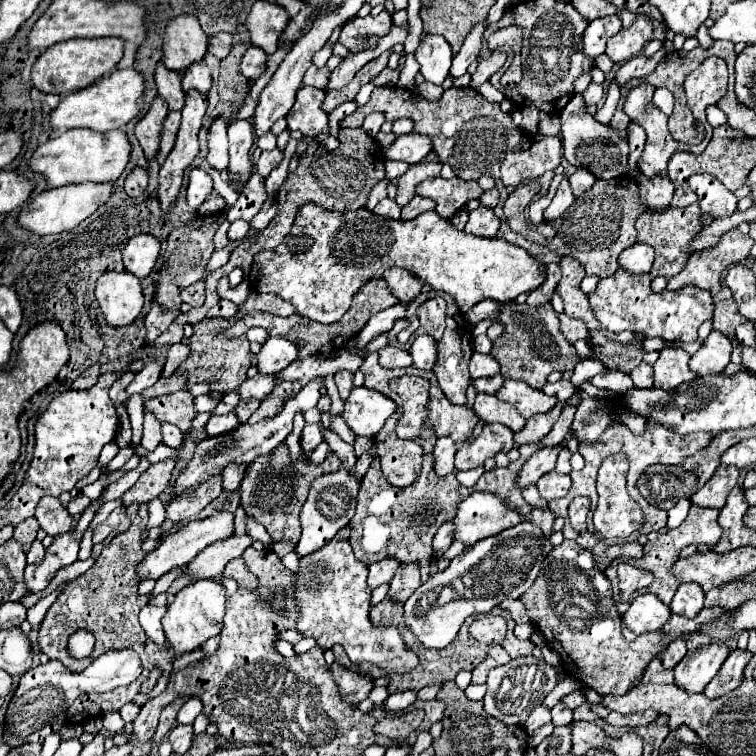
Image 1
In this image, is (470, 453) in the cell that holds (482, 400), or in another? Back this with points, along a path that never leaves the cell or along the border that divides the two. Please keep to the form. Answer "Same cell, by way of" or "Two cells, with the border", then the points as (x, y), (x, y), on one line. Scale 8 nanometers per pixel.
Two cells, with the border (485, 423), (504, 424), (504, 426), (508, 426), (510, 430), (513, 430), (513, 433)

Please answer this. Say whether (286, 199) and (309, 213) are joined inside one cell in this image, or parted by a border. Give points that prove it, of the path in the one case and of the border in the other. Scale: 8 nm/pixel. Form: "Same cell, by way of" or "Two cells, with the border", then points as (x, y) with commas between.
Two cells, with the border (282, 243), (288, 232), (292, 229), (292, 224), (300, 206), (308, 202), (314, 202), (314, 204), (326, 208), (326, 210), (336, 212), (349, 211)

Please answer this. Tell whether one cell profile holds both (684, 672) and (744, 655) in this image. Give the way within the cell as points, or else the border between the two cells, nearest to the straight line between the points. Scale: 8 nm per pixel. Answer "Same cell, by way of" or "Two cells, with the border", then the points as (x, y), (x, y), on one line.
Two cells, with the border (704, 693), (706, 686), (712, 681), (712, 678), (718, 673), (718, 670), (720, 670), (722, 664), (726, 661), (726, 658), (728, 658), (731, 651)

